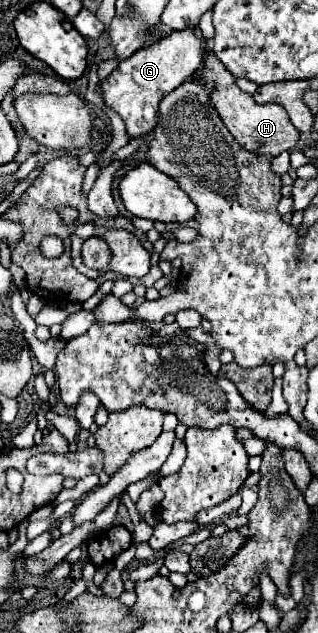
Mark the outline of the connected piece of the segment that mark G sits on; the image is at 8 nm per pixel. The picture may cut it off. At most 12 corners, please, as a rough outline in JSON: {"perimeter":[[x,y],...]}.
{"perimeter":[[193,28],[137,50],[99,86],[129,138],[201,68]]}

